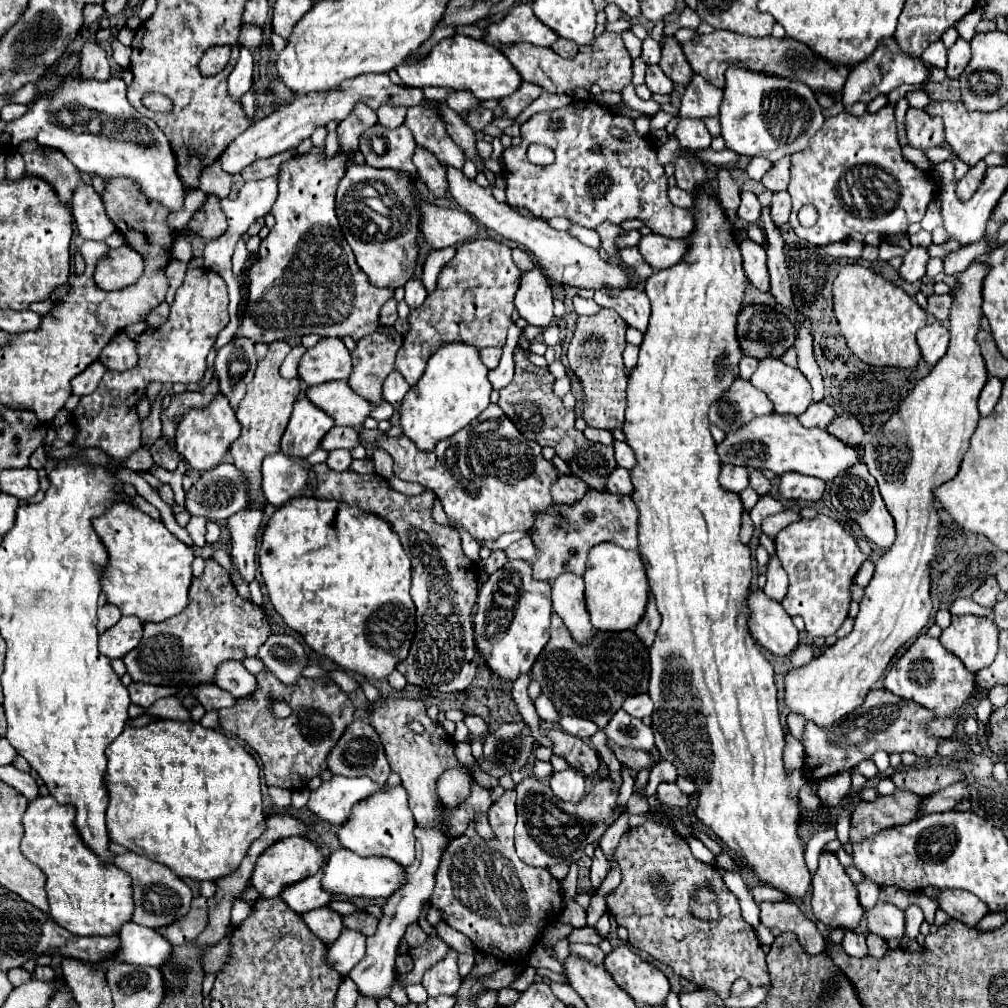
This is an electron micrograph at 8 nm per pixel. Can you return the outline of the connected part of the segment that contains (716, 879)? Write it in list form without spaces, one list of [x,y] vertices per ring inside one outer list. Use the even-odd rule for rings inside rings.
[[[644,822],[636,828],[630,828],[622,836],[614,852],[614,858],[618,860],[622,868],[622,882],[616,890],[608,894],[606,902],[608,902],[608,910],[614,916],[614,920],[628,930],[628,942],[634,948],[650,954],[654,960],[668,964],[678,976],[684,976],[698,988],[714,990],[720,996],[720,1000],[726,1000],[730,996],[730,986],[736,978],[748,980],[750,986],[770,984],[770,974],[766,968],[766,954],[756,938],[754,928],[744,922],[740,914],[738,898],[722,882],[722,872],[694,858],[688,844],[674,830],[662,824],[656,824],[656,822]],[[702,888],[710,888],[716,892],[718,908],[720,908],[718,920],[700,920],[688,910],[690,898]]]

